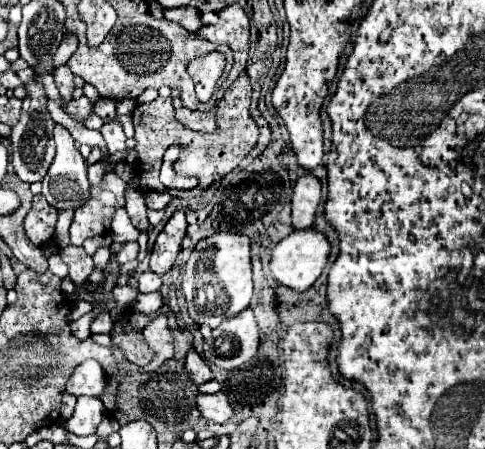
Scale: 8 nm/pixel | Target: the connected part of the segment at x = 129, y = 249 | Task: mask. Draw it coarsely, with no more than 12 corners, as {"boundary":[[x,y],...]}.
{"boundary":[[136,242],[122,244],[118,262],[124,264],[138,256]]}

